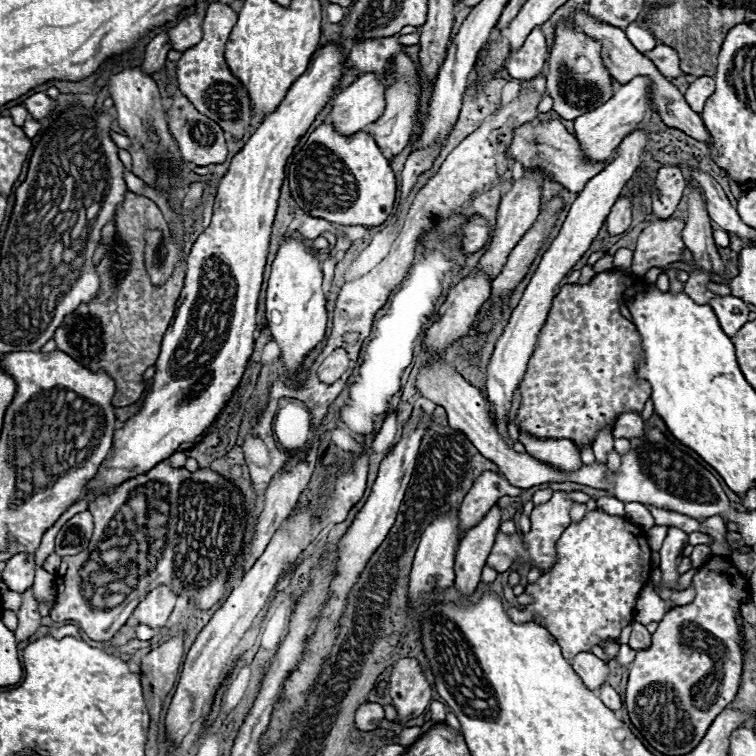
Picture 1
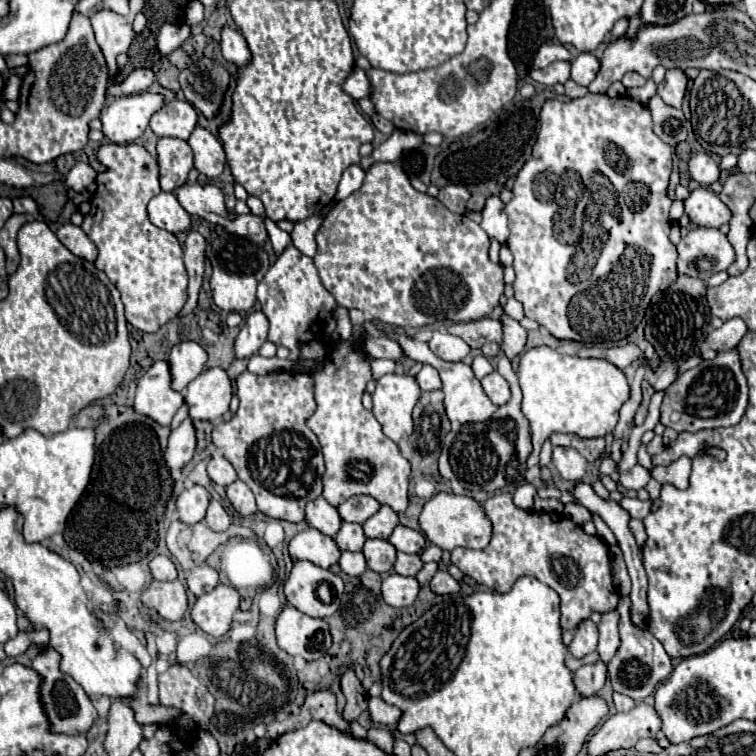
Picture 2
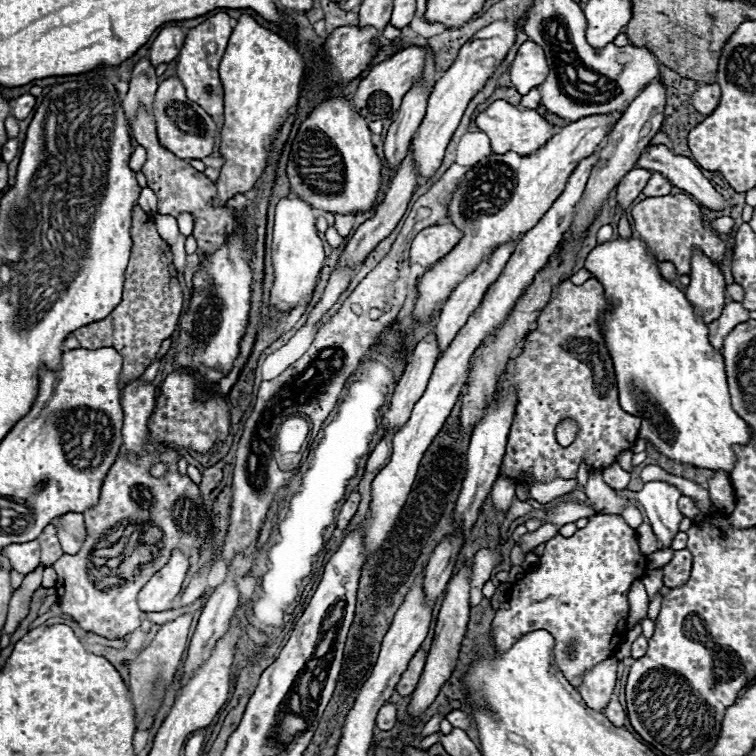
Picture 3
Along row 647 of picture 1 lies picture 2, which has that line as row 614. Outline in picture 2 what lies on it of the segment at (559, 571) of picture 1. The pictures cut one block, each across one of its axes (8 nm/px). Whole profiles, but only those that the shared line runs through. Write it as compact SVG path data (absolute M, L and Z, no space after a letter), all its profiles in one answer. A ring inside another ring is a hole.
M508 492L492 496L482 506L494 528L492 540L484 550L452 550L452 564L456 564L464 574L500 594L510 592L522 576L538 578L558 592L560 628L564 630L574 628L594 612L606 614L616 610L620 594L612 580L610 550L598 536L588 536L572 520L558 514L524 512L512 504L512 494Z

